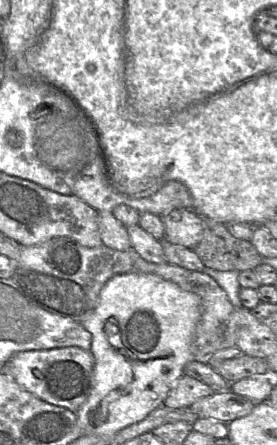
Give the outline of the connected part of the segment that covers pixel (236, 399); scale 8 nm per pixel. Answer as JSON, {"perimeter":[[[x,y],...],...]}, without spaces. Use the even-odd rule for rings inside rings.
{"perimeter":[[[231,390],[216,392],[190,406],[200,418],[210,418],[223,423],[249,415],[257,403]]]}

